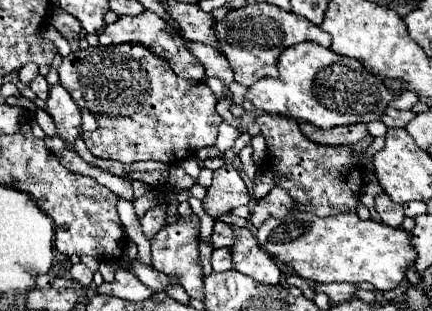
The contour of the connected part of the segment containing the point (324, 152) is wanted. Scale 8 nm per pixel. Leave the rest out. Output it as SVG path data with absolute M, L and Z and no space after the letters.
M264 113L256 117L256 123L268 143L268 159L264 165L280 173L278 185L290 191L298 209L312 211L318 217L328 217L328 215L336 215L344 211L356 211L362 181L364 181L362 179L364 169L354 169L356 163L350 155L364 151L372 143L370 135L362 143L356 143L354 147L330 147L330 145L324 147L306 139L300 133L298 123L294 119Z

